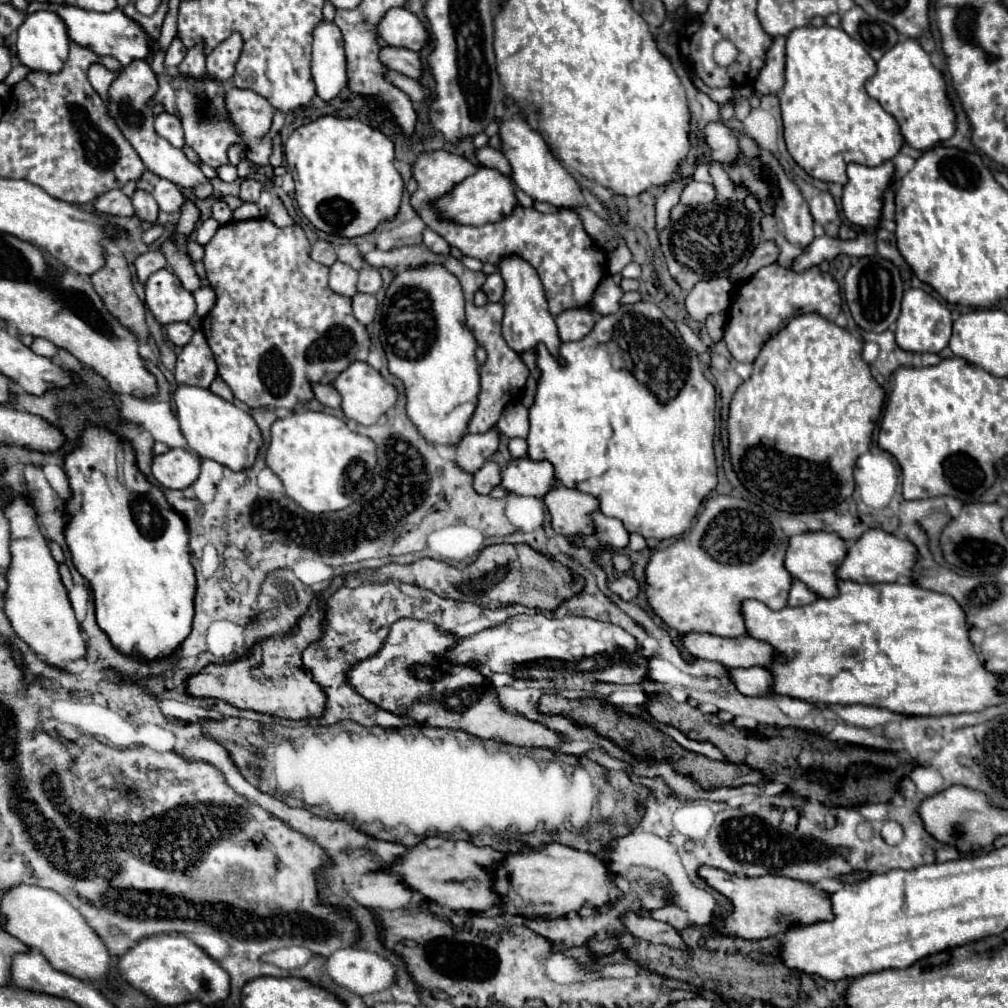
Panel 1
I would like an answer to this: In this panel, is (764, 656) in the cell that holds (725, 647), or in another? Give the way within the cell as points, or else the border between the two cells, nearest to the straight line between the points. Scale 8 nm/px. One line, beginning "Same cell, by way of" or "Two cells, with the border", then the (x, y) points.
Same cell, by way of (747, 647)

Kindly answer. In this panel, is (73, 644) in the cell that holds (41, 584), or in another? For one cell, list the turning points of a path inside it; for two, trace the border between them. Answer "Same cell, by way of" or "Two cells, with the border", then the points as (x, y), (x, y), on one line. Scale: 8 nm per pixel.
Same cell, by way of (59, 611)

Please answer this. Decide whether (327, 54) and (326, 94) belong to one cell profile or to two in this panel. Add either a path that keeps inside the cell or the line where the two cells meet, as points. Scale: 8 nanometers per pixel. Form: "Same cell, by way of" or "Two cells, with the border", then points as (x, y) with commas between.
Same cell, by way of (326, 74)

